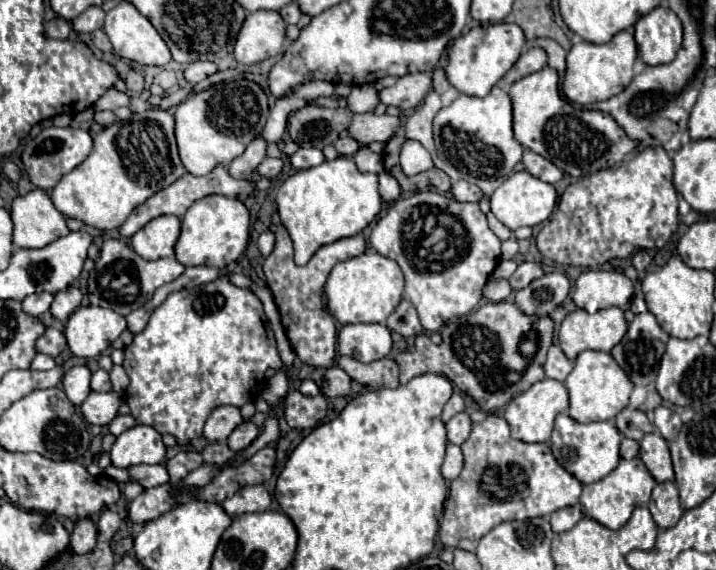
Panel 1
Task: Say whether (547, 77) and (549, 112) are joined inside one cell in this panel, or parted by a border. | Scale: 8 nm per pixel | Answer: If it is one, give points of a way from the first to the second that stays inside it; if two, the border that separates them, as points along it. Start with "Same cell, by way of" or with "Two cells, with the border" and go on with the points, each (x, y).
Same cell, by way of (546, 95)

